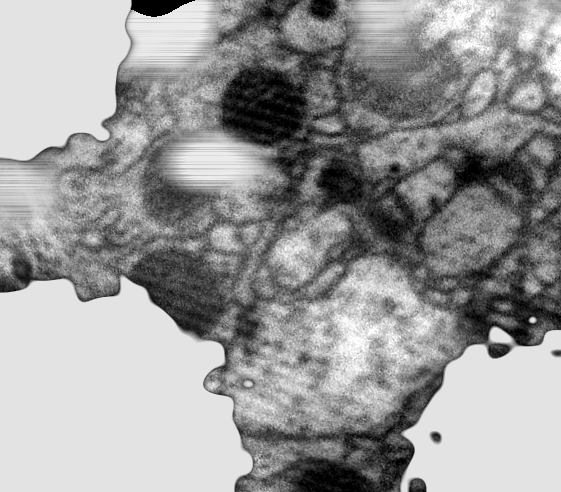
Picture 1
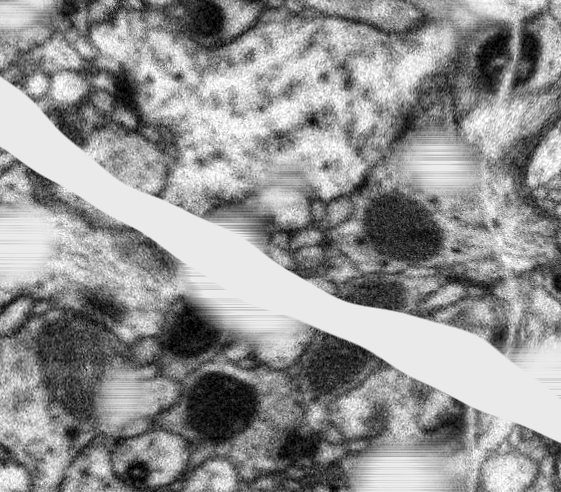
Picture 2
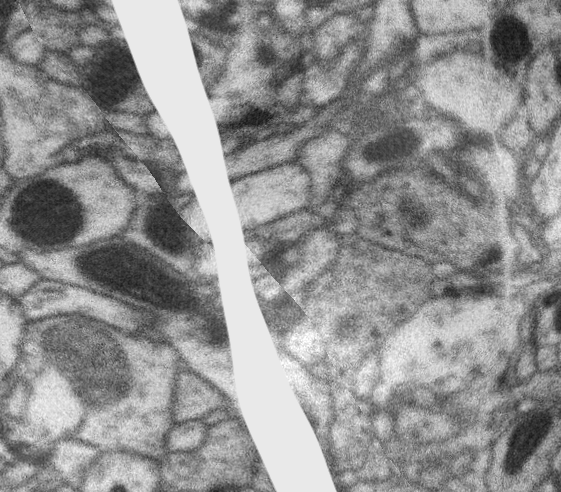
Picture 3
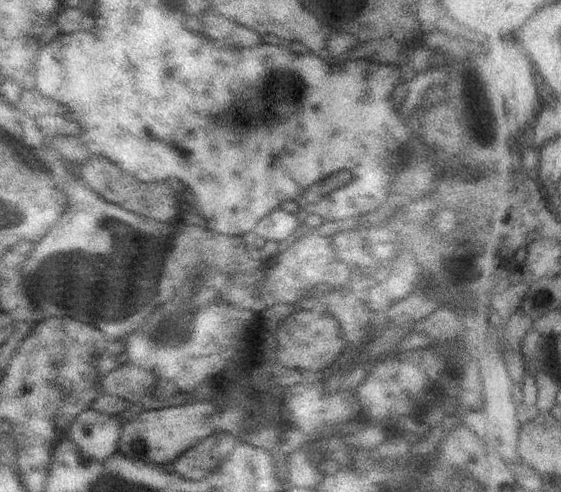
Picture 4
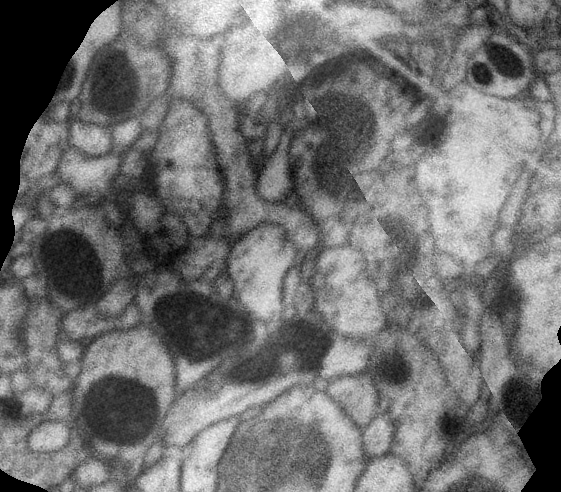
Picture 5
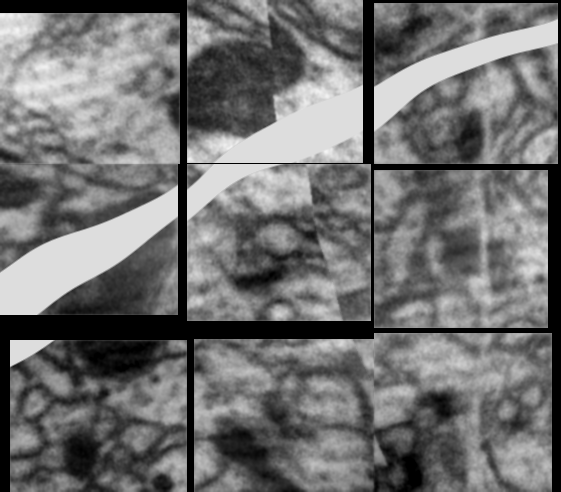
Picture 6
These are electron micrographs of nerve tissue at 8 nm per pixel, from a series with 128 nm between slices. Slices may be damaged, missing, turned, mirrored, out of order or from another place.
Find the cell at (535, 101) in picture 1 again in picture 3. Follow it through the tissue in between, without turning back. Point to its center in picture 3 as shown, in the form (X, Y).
(14, 279)

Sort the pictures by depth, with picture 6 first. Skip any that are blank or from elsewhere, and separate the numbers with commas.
6, 4, 2, 1, 5, 3

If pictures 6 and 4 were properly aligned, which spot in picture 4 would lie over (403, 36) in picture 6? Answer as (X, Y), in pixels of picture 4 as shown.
(417, 47)

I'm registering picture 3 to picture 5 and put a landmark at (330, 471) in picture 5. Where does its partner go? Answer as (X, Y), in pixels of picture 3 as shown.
(118, 416)

